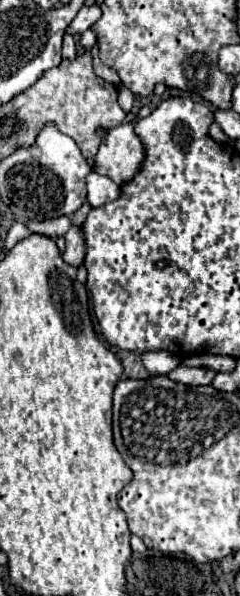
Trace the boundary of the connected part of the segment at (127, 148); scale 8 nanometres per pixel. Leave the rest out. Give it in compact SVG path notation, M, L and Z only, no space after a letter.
M123 123L107 133L95 157L95 171L123 185L131 181L133 175L139 171L143 155L145 149L133 131L133 123Z

